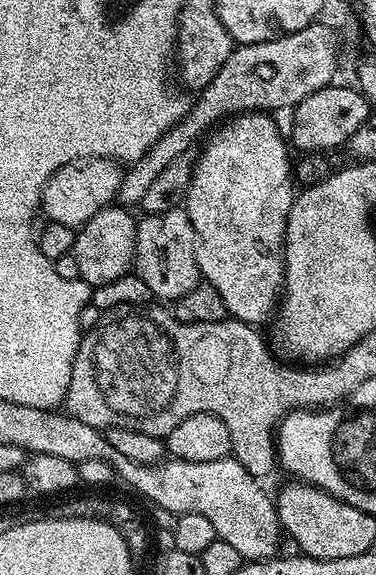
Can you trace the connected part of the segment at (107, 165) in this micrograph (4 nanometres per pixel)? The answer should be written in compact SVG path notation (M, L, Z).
M106 156L73 160L57 168L57 172L49 176L43 189L41 214L48 222L76 228L84 226L93 216L97 216L97 212L101 212L118 199L123 176L124 171L121 168L119 170L118 164Z

